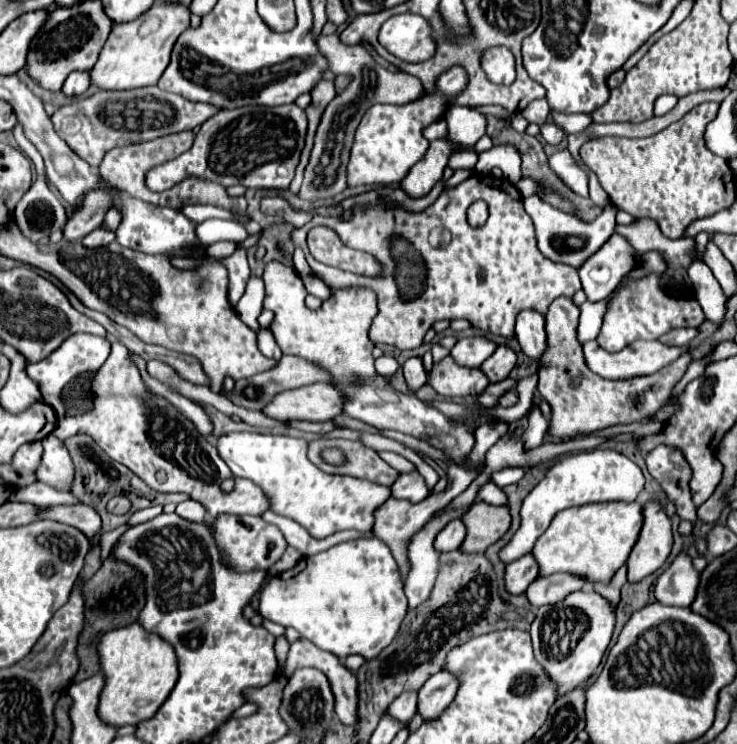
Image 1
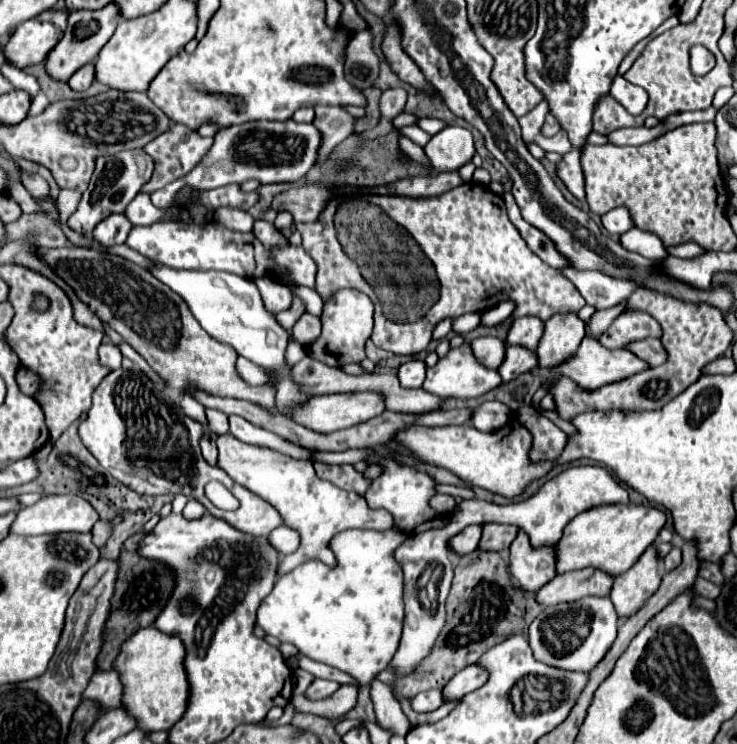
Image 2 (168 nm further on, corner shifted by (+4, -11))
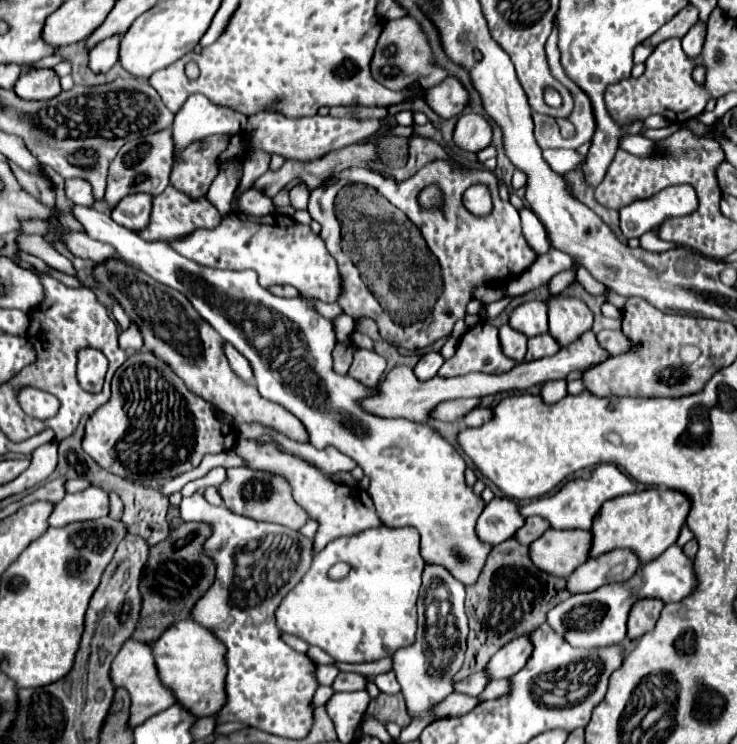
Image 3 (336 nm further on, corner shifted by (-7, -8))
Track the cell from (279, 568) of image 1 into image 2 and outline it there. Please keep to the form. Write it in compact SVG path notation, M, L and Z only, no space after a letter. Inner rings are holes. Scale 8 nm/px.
M233 435L217 437L217 449L219 449L217 465L235 483L247 487L255 495L269 501L281 513L285 525L301 533L301 545L293 555L283 557L283 563L280 563L278 569L279 577L307 559L319 559L327 567L335 567L337 561L329 549L329 541L339 531L355 529L355 527L385 531L393 527L393 517L385 509L369 509L369 505L361 495L341 491L339 487L333 487L333 483L325 483L323 479L317 479L311 461L299 461L281 455L277 451L271 451L267 447L241 443Z

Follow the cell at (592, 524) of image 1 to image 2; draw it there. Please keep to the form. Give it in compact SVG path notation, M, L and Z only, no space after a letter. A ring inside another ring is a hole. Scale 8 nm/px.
M615 503L583 511L565 527L565 533L557 543L557 573L597 567L613 577L621 575L637 563L647 547L655 543L665 521L665 511L653 505Z

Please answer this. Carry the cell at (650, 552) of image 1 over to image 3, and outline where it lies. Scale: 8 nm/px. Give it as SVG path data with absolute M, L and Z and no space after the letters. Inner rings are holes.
M640 598L628 614L628 640L638 640L644 632L652 630L664 602L656 598Z

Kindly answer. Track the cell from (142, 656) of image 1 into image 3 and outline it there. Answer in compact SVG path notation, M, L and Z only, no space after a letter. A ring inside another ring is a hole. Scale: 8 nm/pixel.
M182 620L178 624L172 624L172 628L168 628L156 642L152 642L150 648L160 682L174 694L176 702L182 708L200 718L212 716L224 706L224 646L210 630L194 624L192 620Z

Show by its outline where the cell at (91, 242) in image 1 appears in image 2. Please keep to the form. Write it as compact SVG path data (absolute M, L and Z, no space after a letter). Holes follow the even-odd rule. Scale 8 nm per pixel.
M113 213L109 215L109 219L103 219L95 231L93 237L103 243L103 245L117 245L117 243L125 243L129 231L131 231L131 221L125 217L125 213Z

